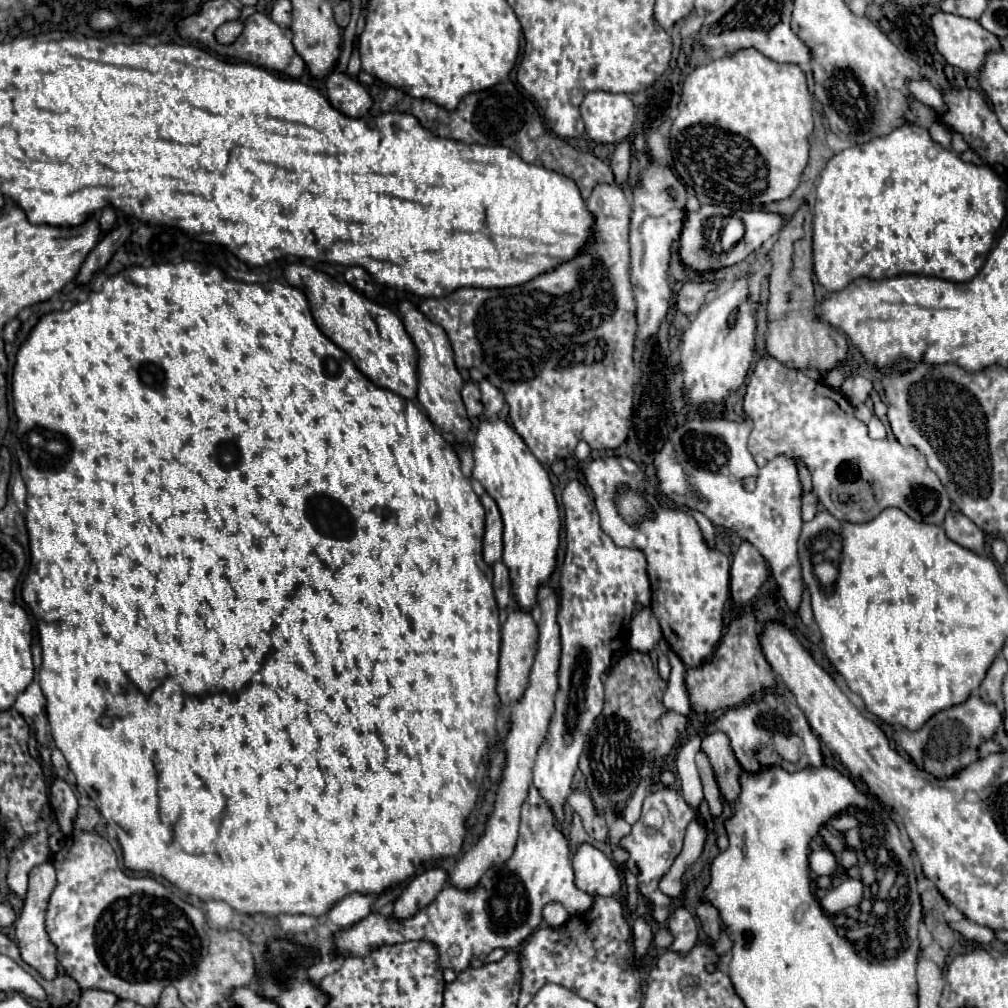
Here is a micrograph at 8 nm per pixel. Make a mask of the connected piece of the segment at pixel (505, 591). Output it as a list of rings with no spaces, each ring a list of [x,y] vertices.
[[[496,563],[494,567],[494,595],[496,595],[496,603],[500,613],[504,615],[508,605],[510,605],[510,577],[508,577],[508,569],[504,563]]]

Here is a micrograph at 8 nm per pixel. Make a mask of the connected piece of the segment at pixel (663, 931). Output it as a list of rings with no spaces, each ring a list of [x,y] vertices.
[[[660,927],[660,929],[656,931],[656,935],[654,935],[654,945],[660,947],[660,949],[668,949],[670,943],[672,943],[672,935],[668,933],[666,927]]]

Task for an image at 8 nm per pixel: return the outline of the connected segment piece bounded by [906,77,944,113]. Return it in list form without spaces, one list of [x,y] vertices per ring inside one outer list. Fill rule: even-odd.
[[[922,77],[922,79],[912,79],[912,81],[908,81],[906,85],[908,85],[908,91],[910,91],[920,103],[924,103],[924,105],[936,109],[938,113],[944,113],[942,95],[940,95],[940,91],[936,91],[936,89],[932,87],[932,83],[930,83],[928,79],[924,79],[924,77]]]

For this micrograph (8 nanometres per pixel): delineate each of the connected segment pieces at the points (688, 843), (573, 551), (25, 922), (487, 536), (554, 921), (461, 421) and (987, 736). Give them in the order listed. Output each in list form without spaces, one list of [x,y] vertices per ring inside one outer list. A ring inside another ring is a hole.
[[[696,817],[686,829],[684,847],[682,847],[680,855],[674,859],[668,873],[660,879],[660,885],[658,885],[660,889],[672,889],[672,885],[682,885],[682,875],[684,875],[686,867],[692,865],[700,857],[700,853],[704,849],[704,843],[706,843],[706,837],[708,837],[708,829]]]
[[[570,481],[562,491],[566,521],[566,559],[560,571],[560,667],[554,715],[548,735],[538,749],[534,785],[548,801],[554,817],[562,821],[564,803],[572,791],[572,777],[578,767],[586,735],[602,713],[604,685],[602,673],[610,665],[614,651],[628,641],[628,627],[636,607],[650,605],[650,581],[646,557],[638,549],[616,547],[600,529],[598,511],[580,481]]]
[[[44,863],[36,869],[32,869],[32,873],[28,875],[28,893],[24,899],[24,909],[20,913],[20,917],[14,923],[14,933],[16,933],[16,941],[20,945],[20,953],[22,959],[34,967],[44,979],[52,979],[58,973],[58,959],[56,959],[56,947],[52,945],[46,929],[44,929],[44,913],[48,907],[48,897],[52,895],[52,889],[56,887],[56,871],[50,863]]]
[[[484,493],[480,497],[484,509],[486,509],[486,533],[484,533],[484,561],[488,565],[494,565],[502,557],[502,517],[494,503],[494,499]]]
[[[548,903],[548,925],[564,925],[570,919],[570,913],[560,903]]]
[[[410,301],[400,303],[400,315],[402,315],[408,335],[412,337],[418,349],[418,403],[426,409],[430,421],[440,431],[454,435],[456,443],[462,443],[464,433],[470,431],[472,423],[466,415],[466,407],[460,397],[464,381],[454,365],[454,353],[448,343],[448,337],[444,329],[440,329],[440,325],[432,325]]]
[[[972,695],[964,703],[936,713],[918,731],[908,731],[904,727],[898,727],[892,733],[892,739],[916,763],[916,767],[924,769],[936,779],[946,779],[956,771],[962,771],[964,767],[978,761],[980,745],[984,741],[990,741],[1000,725],[1002,725],[1000,709],[992,703],[984,703],[978,695]]]

